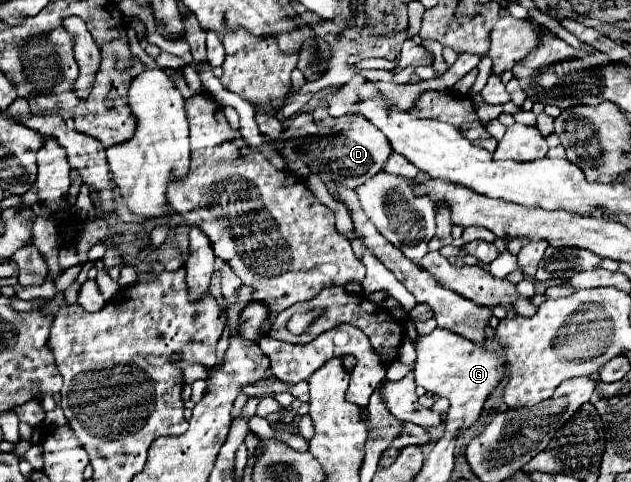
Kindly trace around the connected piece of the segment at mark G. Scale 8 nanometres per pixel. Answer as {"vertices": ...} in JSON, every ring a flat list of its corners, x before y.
{"vertices":[[435,329,431,335,421,335,415,343,415,381,429,393,449,399,451,407,445,415,445,439,457,439,465,429,469,429,481,415,485,401,507,377,503,357,475,345,473,341,455,335,445,329]]}

